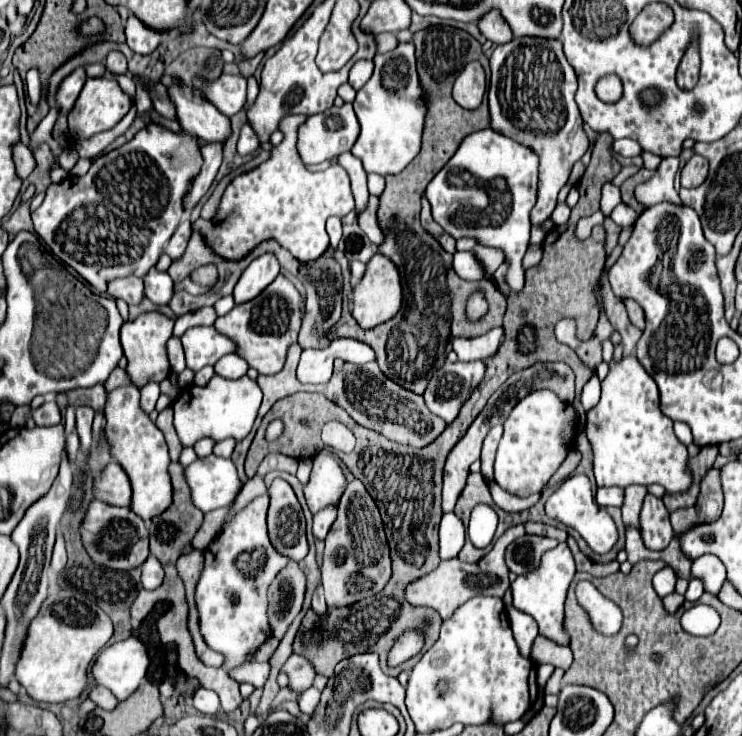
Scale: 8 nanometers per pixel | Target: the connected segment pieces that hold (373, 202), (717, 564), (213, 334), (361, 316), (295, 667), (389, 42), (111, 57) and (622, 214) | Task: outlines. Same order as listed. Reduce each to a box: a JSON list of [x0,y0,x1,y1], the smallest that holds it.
[[358,196,385,246],[692,554,726,594],[180,326,238,372],[352,254,402,328],[282,654,316,694],[374,34,400,54],[106,52,128,74],[610,202,638,228]]

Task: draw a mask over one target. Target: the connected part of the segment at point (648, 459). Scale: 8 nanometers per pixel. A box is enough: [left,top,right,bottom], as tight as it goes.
[586,356,692,494]

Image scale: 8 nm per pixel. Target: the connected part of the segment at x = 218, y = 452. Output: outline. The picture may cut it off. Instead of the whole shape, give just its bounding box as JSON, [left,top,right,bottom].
[186,438,242,512]

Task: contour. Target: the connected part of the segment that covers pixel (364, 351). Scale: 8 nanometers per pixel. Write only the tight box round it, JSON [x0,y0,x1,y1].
[330,338,376,366]

